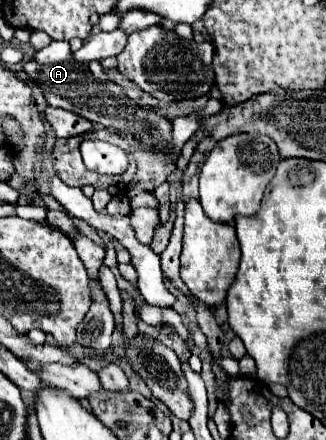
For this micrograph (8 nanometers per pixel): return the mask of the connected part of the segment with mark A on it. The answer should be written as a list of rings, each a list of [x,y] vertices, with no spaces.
[[[50,42],[46,48],[38,50],[30,62],[26,62],[24,72],[36,86],[42,90],[46,102],[50,106],[58,106],[64,110],[70,110],[98,126],[104,126],[108,130],[124,130],[144,144],[150,146],[164,146],[170,140],[172,124],[166,118],[160,118],[156,114],[148,114],[144,108],[140,108],[136,102],[132,102],[124,90],[114,82],[100,82],[92,76],[88,70],[88,64],[80,64],[72,58],[72,50],[68,42]]]

